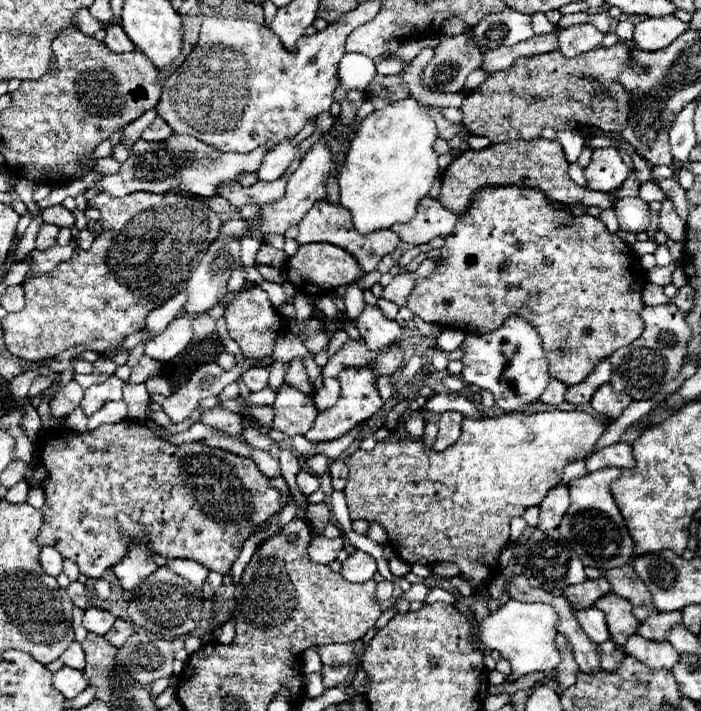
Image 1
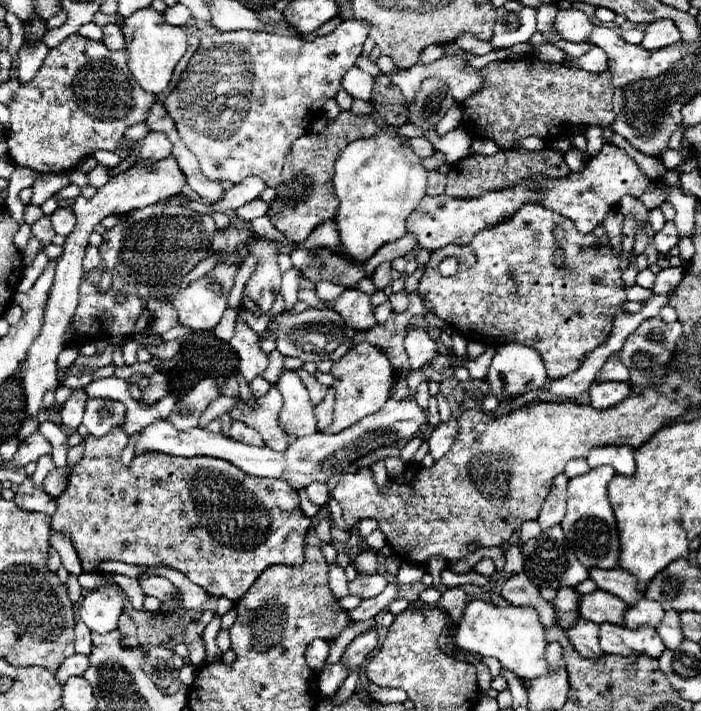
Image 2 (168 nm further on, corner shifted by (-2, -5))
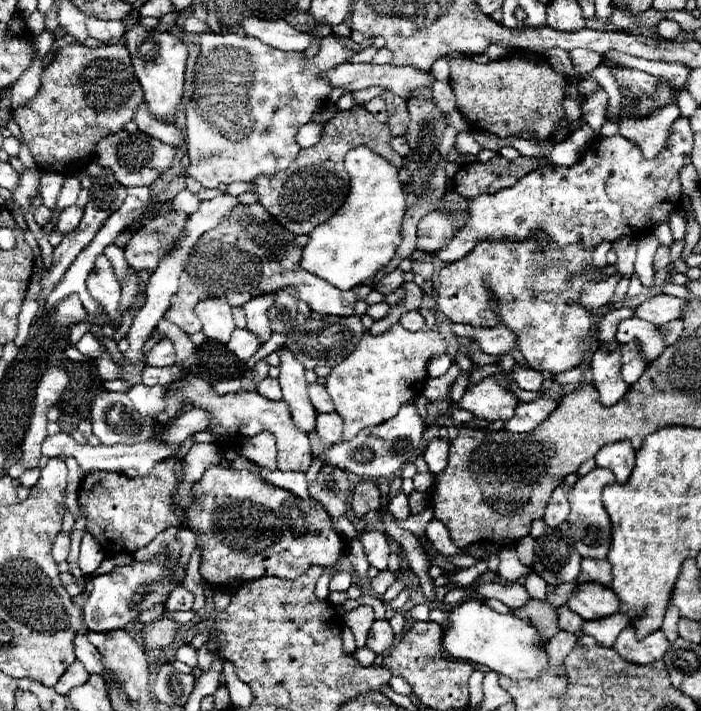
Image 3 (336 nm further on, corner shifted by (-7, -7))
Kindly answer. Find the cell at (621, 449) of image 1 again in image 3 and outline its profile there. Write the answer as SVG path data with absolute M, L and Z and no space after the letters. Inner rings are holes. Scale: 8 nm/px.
M626 439L620 443L610 443L602 447L596 455L598 467L606 467L616 475L618 483L626 483L634 469L634 447Z

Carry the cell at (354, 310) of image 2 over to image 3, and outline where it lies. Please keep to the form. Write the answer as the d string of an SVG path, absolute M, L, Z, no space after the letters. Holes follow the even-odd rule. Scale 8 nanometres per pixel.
M260 203L242 205L232 209L228 219L222 219L216 229L206 231L190 251L188 263L180 275L180 287L170 301L164 315L170 323L178 325L184 333L192 335L200 331L200 321L192 321L194 307L200 299L212 299L212 295L226 297L232 307L244 305L248 299L276 293L284 287L294 287L298 297L310 305L312 311L322 315L352 315L356 303L354 291L340 291L310 275L300 267L302 247L296 243L296 235L288 233Z

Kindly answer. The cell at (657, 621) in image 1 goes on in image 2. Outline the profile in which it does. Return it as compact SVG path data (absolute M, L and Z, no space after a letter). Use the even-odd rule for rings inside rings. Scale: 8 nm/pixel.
M641 599L637 605L629 607L625 613L625 625L629 629L637 629L641 625L649 625L649 627L659 627L659 621L663 619L663 609L657 601L649 601L649 599Z

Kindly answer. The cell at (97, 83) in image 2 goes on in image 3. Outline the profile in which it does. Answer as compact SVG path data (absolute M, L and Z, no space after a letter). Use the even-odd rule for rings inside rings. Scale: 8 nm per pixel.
M72 43L56 53L52 65L42 73L40 93L24 107L14 109L14 119L20 125L24 143L30 147L36 165L42 171L70 175L90 163L94 147L104 135L118 133L132 121L142 101L140 83L136 83L132 61L124 45L92 49Z

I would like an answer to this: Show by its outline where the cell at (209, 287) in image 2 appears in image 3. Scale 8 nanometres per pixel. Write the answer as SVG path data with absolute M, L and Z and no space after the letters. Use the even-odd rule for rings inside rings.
M206 299L196 305L196 315L202 321L202 333L218 343L228 343L236 329L232 319L232 307L226 299Z

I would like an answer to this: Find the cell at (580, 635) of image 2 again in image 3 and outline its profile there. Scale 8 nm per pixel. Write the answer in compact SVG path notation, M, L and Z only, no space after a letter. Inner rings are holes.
M566 605L560 607L560 627L562 627L564 631L570 631L570 633L574 633L574 635L580 637L580 627L582 627L582 623L584 623L584 621L582 621L574 611L570 611Z

